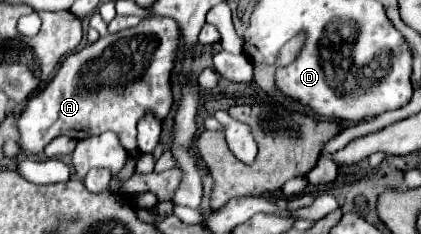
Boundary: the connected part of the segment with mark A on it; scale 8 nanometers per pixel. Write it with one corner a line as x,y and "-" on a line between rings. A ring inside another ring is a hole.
150,17
132,29
124,29
120,33
100,37
96,43
86,45
82,51
68,55
64,59
62,67
58,69
56,77
46,85
46,89
40,91
38,95
34,95
26,103
22,115
16,123
18,133
20,133
20,137
18,137
20,149
26,155
30,155
30,153
36,155
54,137
58,137
62,133
66,137
86,139
90,135
114,131
120,137
122,147
130,153
130,161
126,161
126,169
122,169
122,173
118,173
118,177
114,177
106,189
106,193
116,195
118,185
122,183
122,177
130,177
130,173
134,171
136,159
138,159
138,149
136,149
136,125
138,125
138,121
146,113
152,113
154,117
160,117
160,119
164,119
170,113
170,107
172,107
170,71
172,71
174,57
176,57
178,49
180,49
180,31
178,31
176,21
170,17

